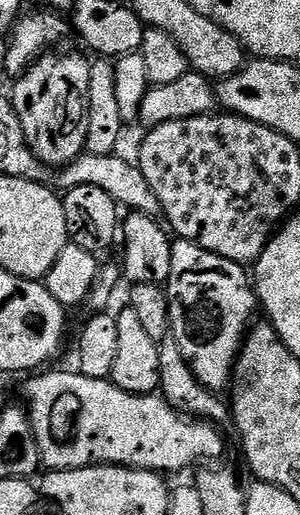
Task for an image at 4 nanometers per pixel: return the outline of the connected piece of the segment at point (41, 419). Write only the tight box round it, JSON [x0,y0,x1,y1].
[24,370,225,474]

